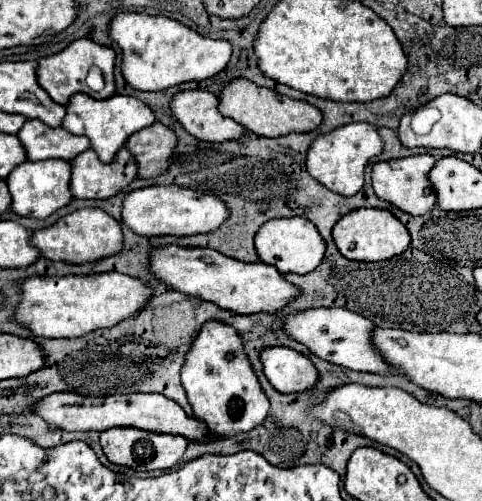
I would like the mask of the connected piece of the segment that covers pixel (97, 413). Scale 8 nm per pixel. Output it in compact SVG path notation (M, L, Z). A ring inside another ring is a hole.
M53 393L33 403L31 411L55 425L61 431L107 431L111 427L139 427L155 433L173 433L187 439L203 439L207 427L197 419L187 417L185 411L171 399L157 393L131 393L131 395L111 395L111 397L83 397L77 393Z

